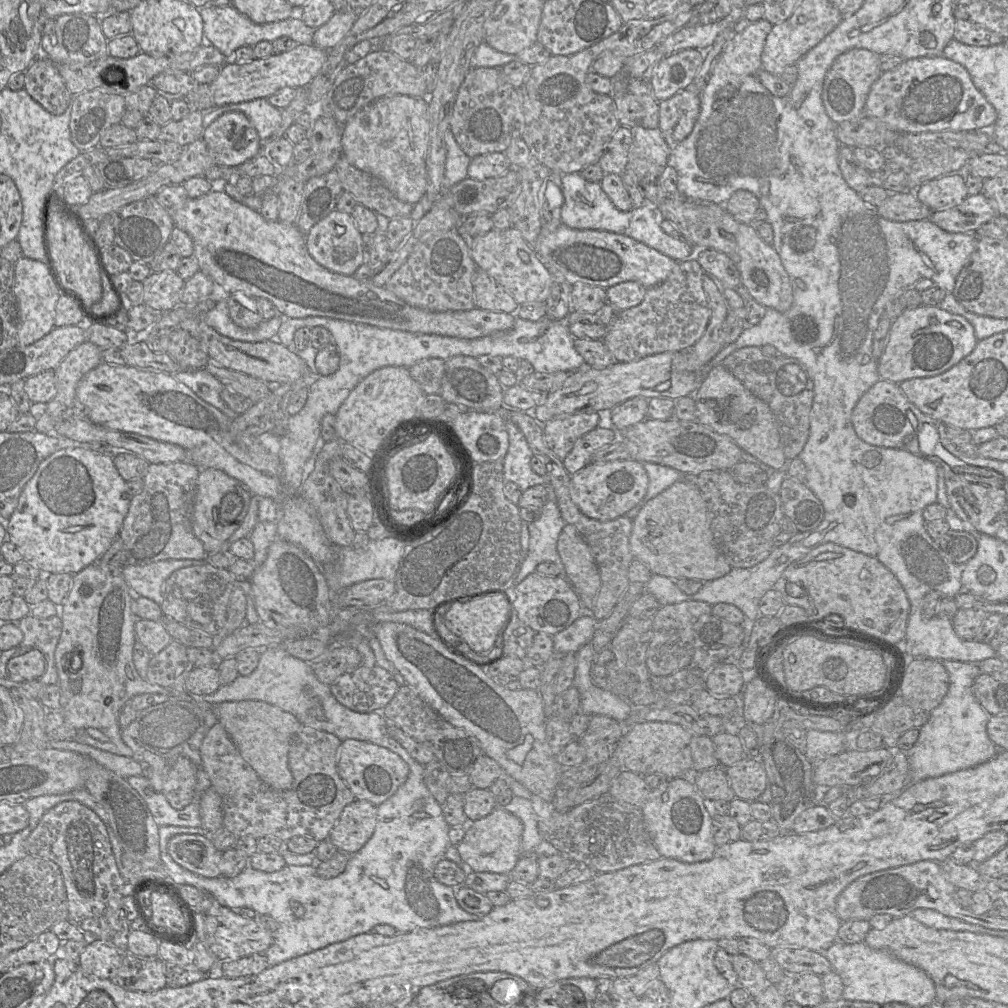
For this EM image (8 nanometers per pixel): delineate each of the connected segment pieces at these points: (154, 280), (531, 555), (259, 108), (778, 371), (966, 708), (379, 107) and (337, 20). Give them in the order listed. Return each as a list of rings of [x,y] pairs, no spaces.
[[[174,270],[150,274],[142,281],[143,303],[161,312],[168,312],[181,305],[181,292],[185,280]]]
[[[550,487],[550,499],[542,508],[541,516],[528,525],[528,552],[511,587],[517,587],[529,574],[536,572],[536,567],[542,562],[556,564],[560,575],[566,577],[565,567],[557,550],[558,537],[566,524],[557,505],[555,493]]]
[[[265,98],[246,102],[230,103],[216,109],[201,110],[203,112],[203,128],[208,127],[215,119],[225,112],[239,111],[244,113],[256,129],[260,142],[269,140],[279,129],[282,113]]]
[[[748,346],[738,349],[726,357],[721,366],[768,405],[778,423],[784,455],[790,461],[802,452],[809,437],[814,383],[807,368],[799,360],[785,356],[767,357],[760,348]]]
[[[956,660],[942,663],[949,675],[949,689],[942,702],[930,712],[929,720],[920,727],[916,743],[907,751],[910,783],[980,765],[999,752],[987,734],[990,716],[972,692],[975,679],[982,673],[978,664]]]
[[[384,96],[348,120],[341,140],[343,156],[354,167],[378,178],[400,201],[415,205],[427,190],[429,132],[427,98]]]
[[[347,9],[336,12],[328,22],[315,29],[313,45],[324,50],[329,50],[338,44],[350,31],[357,16]]]

